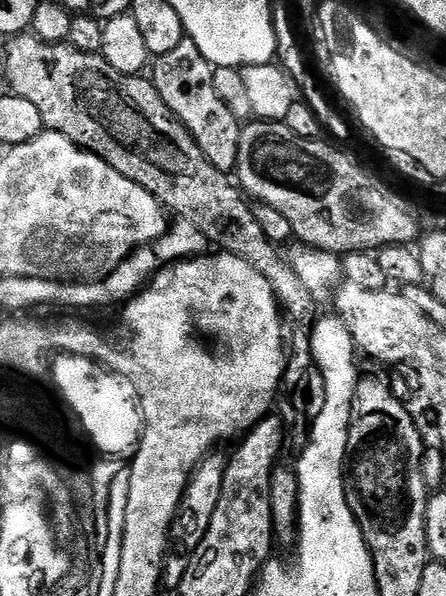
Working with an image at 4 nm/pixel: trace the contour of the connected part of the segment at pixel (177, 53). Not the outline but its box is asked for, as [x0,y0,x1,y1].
[150,38,242,173]

